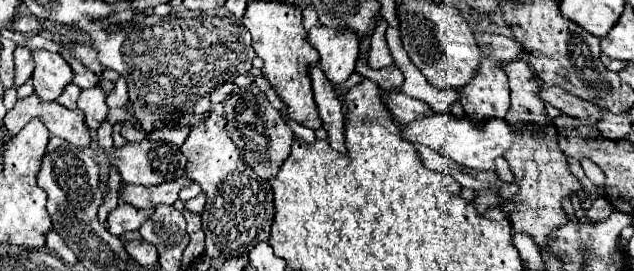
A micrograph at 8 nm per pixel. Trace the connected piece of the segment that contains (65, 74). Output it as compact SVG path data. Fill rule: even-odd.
M34 51L34 91L42 101L56 101L64 87L74 79L72 67L62 59L60 53Z

